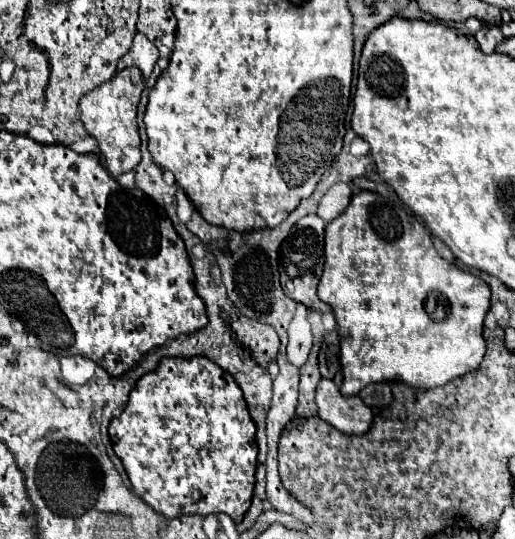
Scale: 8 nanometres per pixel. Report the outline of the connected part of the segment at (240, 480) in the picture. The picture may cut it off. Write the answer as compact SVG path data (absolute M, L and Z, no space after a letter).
M205 357L163 359L155 371L143 375L129 395L129 403L109 425L113 451L123 461L133 491L167 519L179 515L227 513L235 523L243 521L253 497L257 445L255 423L243 393L231 373Z

